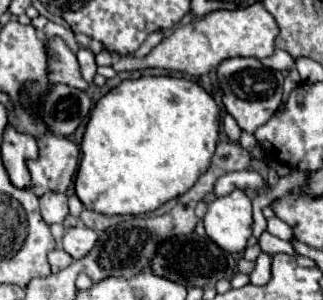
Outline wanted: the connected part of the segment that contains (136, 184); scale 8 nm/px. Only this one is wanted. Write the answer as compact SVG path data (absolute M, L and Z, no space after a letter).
M144 76L144 78L138 78L138 80L124 80L120 86L116 86L114 90L110 90L106 96L102 96L98 100L98 104L94 106L92 110L92 116L86 124L86 130L84 130L84 138L82 138L82 160L80 160L80 168L78 168L78 174L76 174L76 182L74 182L74 192L76 196L80 198L80 202L88 208L88 210L94 210L98 214L106 214L106 216L114 216L114 214L144 214L144 212L154 212L156 208L160 208L164 202L172 200L172 198L178 198L180 194L188 192L196 180L208 170L210 166L210 160L212 160L212 154L214 154L214 148L216 148L216 142L218 142L218 128L220 128L220 122L218 122L218 116L220 116L220 108L218 104L214 102L214 98L202 88L198 86L196 82L190 82L186 78L172 78L172 76Z

